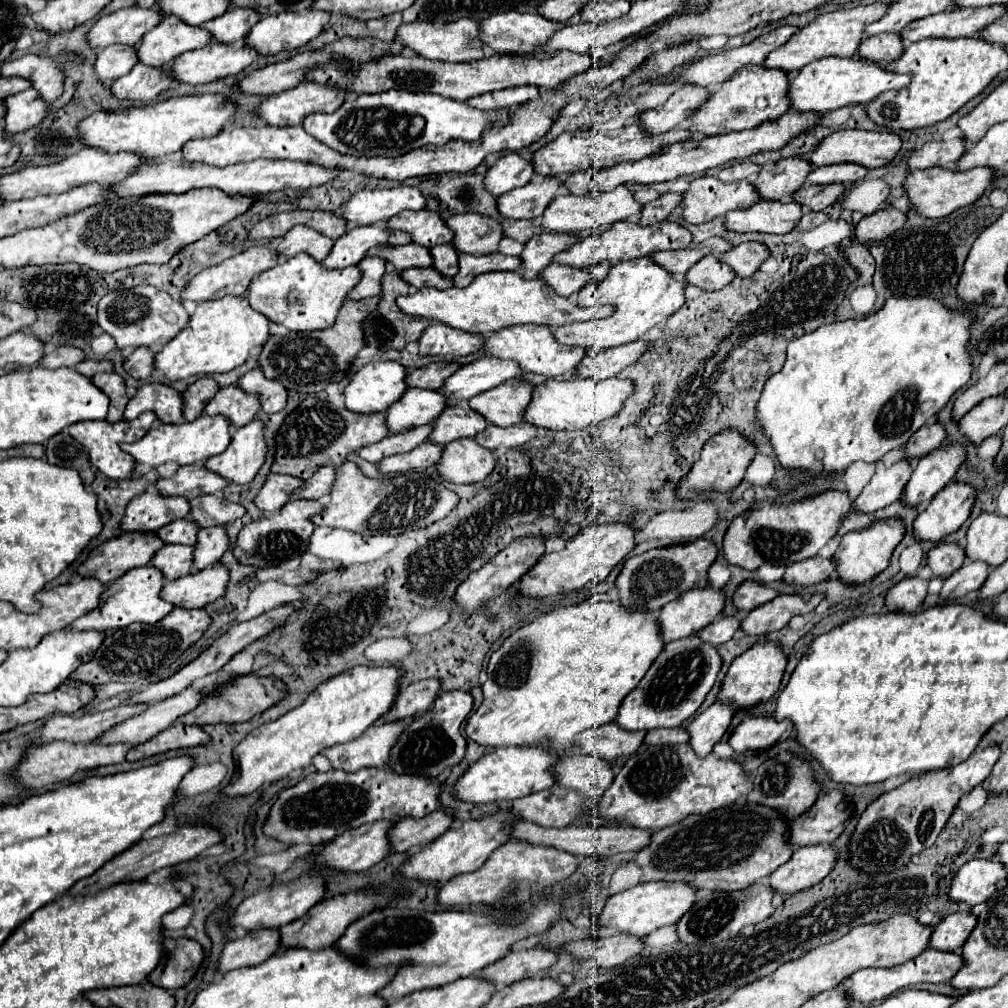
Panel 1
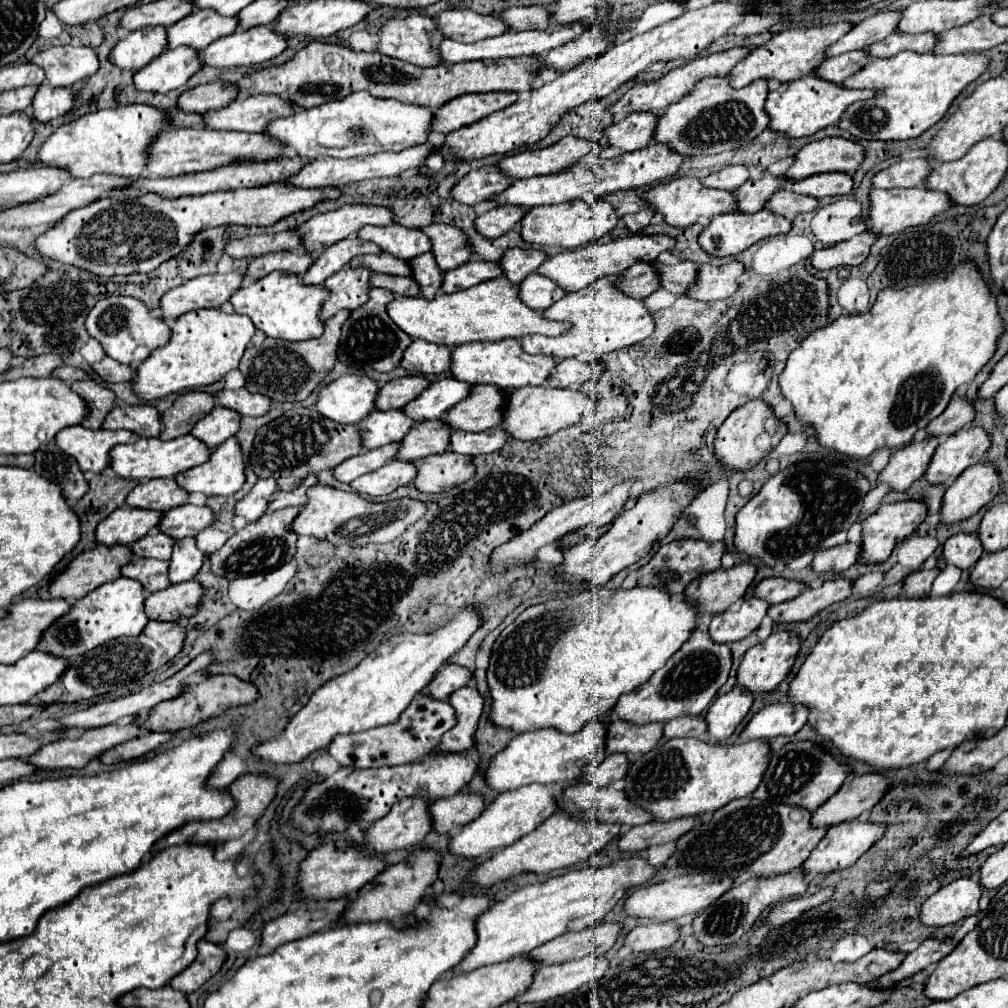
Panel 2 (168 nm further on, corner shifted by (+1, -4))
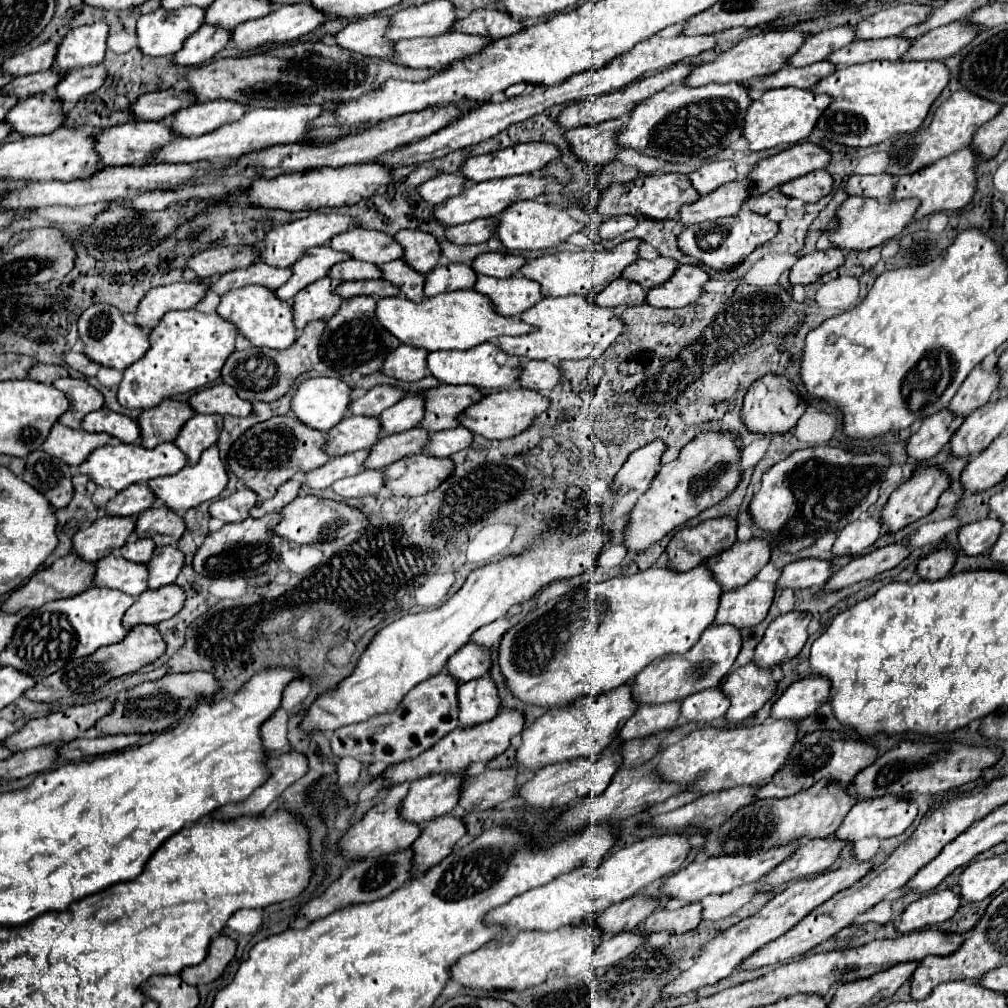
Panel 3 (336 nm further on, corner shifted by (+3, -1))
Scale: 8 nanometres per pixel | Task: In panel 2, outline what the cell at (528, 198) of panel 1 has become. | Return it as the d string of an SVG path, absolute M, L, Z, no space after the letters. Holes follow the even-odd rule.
M505 205L503 209L489 209L481 217L477 217L475 227L485 237L501 237L511 229L519 229L519 221L523 219L523 205Z

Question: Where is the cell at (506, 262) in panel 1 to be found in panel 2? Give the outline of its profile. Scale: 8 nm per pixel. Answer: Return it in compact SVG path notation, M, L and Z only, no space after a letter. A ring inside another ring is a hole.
M469 261L457 269L451 269L445 273L443 279L443 291L445 293L457 293L461 289L469 289L477 283L503 277L503 267L499 263L489 261Z

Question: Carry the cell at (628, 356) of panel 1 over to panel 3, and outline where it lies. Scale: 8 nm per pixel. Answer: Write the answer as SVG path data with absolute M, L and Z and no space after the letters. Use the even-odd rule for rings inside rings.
M521 360L519 386L523 388L545 394L557 386L559 378L559 368L553 364L547 364L543 360Z

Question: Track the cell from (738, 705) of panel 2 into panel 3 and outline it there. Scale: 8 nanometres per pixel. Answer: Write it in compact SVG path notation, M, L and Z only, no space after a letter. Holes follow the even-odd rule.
M749 662L733 670L723 682L723 692L731 700L727 718L733 724L741 724L771 700L775 690L777 680L773 678L773 668L761 668L755 662Z

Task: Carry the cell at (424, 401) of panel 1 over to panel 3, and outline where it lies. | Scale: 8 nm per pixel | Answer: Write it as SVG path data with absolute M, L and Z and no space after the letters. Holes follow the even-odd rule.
M345 416L333 430L325 434L325 452L335 458L357 450L371 448L381 436L379 418L371 416Z

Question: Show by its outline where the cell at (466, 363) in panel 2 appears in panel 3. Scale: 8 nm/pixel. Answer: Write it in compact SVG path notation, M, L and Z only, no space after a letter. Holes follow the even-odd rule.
M485 342L485 344L473 346L469 350L441 350L441 352L427 354L427 370L439 382L453 384L453 386L459 386L459 384L449 382L449 380L463 380L463 384L471 384L477 388L501 388L501 386L509 386L509 384L517 382L519 358L507 356L495 344Z

